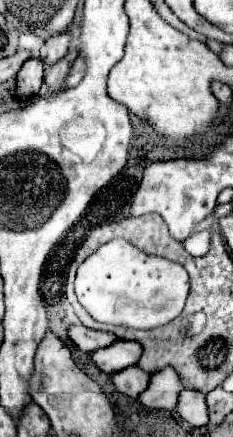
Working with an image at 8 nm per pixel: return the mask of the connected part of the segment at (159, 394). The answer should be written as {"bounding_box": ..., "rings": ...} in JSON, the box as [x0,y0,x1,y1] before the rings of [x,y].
{"bounding_box":[138,368,182,410],"rings":[[[164,368],[158,374],[150,376],[150,386],[138,396],[138,400],[146,408],[174,410],[178,404],[180,390],[182,390],[182,382],[174,372],[174,368]]]}

